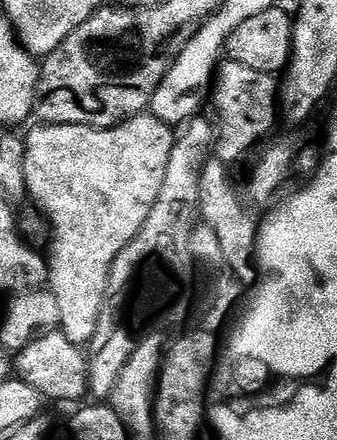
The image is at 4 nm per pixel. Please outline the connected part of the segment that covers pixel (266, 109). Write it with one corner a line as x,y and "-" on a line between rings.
232,59
220,62
213,80
214,158
225,164
234,165
238,159
245,158
274,129
275,122
278,124
281,119
279,85
280,80
269,73
248,69
246,65
237,65
237,61

